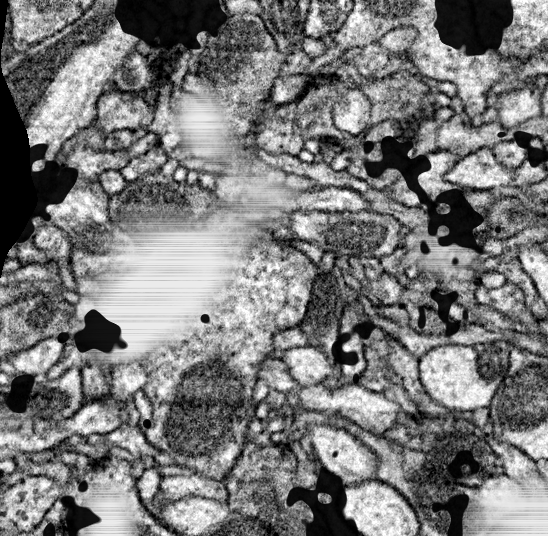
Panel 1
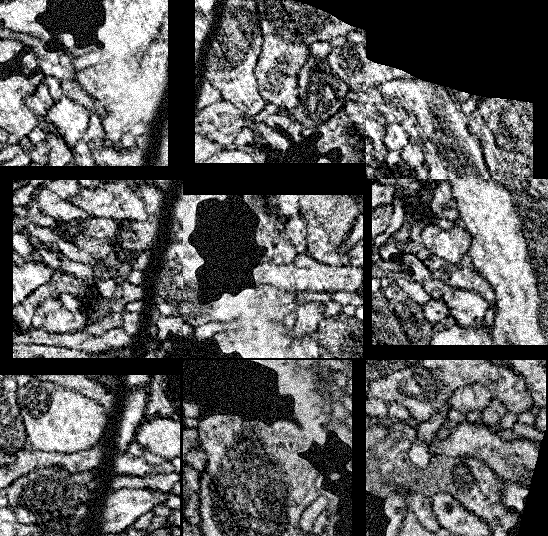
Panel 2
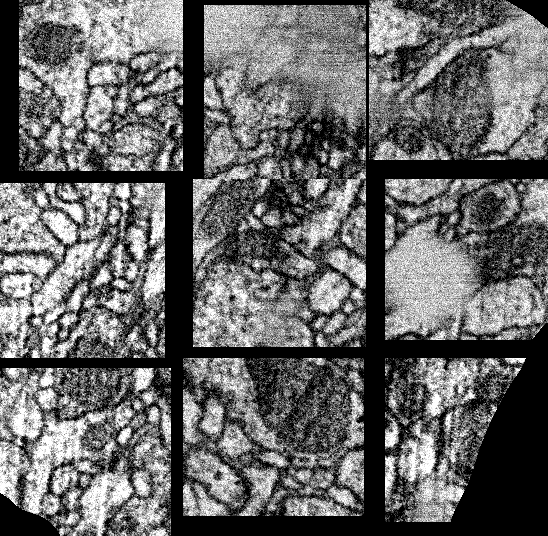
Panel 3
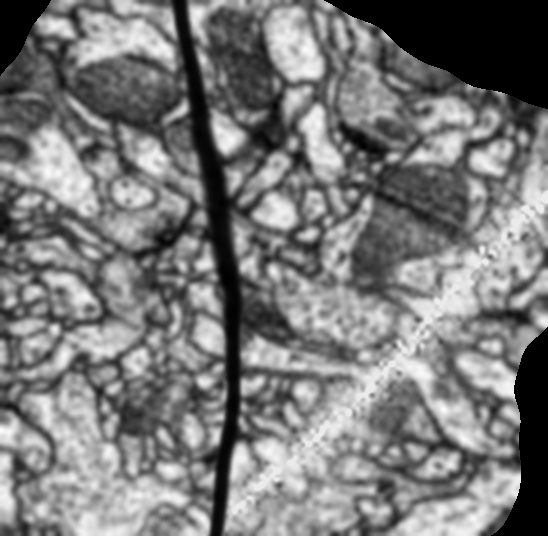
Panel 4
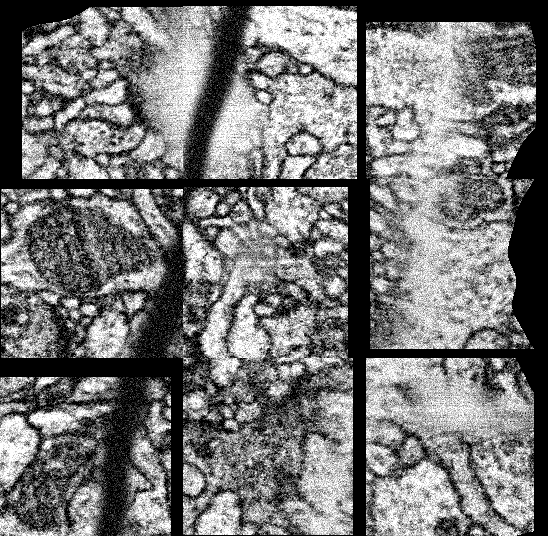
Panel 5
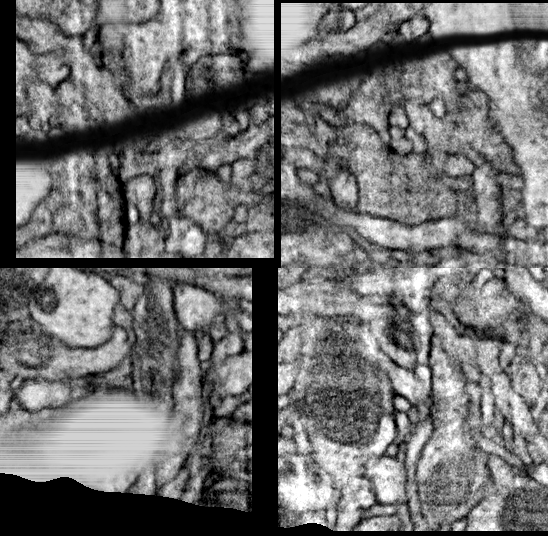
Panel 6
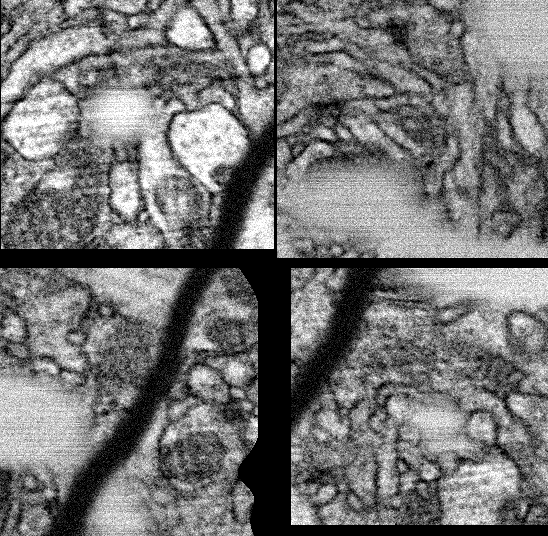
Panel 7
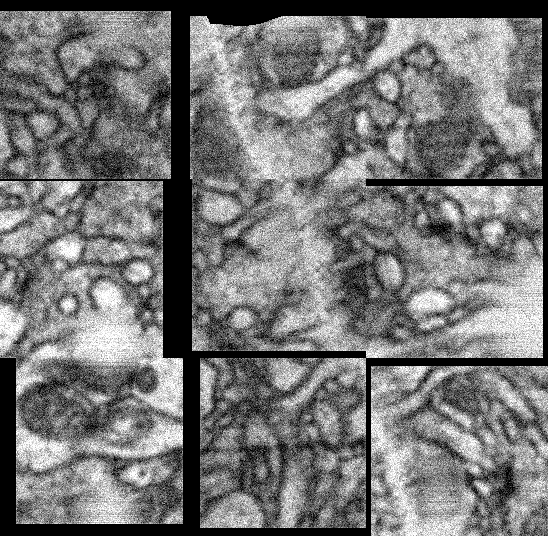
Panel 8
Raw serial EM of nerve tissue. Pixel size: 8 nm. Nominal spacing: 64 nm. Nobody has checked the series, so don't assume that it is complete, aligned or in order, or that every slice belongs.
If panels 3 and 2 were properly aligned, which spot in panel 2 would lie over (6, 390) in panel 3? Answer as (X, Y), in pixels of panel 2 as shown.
(459, 277)

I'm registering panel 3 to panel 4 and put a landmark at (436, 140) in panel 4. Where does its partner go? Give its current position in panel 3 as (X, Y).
(396, 436)

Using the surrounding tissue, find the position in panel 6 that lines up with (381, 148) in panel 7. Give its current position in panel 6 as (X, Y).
(381, 367)

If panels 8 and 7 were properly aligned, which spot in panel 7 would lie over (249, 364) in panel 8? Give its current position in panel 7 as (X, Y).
(212, 69)

